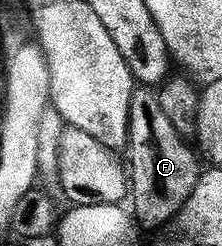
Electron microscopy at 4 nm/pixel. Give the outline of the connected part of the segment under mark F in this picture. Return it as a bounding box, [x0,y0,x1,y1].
[126,87,202,230]

